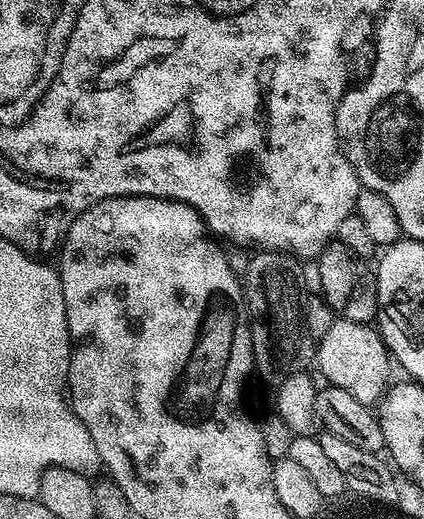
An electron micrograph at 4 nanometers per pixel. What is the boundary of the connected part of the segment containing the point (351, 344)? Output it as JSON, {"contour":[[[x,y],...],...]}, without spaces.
{"contour":[[[337,318],[317,344],[317,365],[332,388],[340,388],[353,394],[357,402],[368,406],[378,405],[392,383],[393,360],[382,335],[370,323],[362,324]]]}

